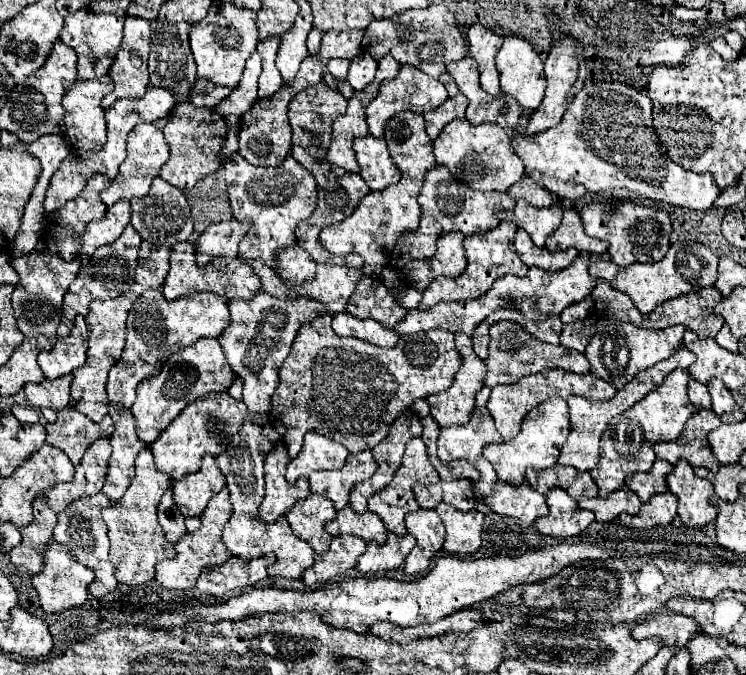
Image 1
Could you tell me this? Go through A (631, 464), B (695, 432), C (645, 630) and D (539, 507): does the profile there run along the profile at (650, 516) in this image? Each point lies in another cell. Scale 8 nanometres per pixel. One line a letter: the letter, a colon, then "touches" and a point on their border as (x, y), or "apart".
A: apart
B: apart
C: apart
D: apart

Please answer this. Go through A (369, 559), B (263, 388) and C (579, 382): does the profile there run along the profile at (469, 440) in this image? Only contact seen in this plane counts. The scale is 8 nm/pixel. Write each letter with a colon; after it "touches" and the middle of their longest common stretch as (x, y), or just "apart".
A: apart
B: apart
C: touches (494, 423)

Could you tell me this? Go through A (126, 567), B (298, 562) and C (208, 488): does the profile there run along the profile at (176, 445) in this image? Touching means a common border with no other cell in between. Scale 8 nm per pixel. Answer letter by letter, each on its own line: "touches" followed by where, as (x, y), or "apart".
A: touches (155, 464)
B: touches (235, 434)
C: touches (198, 469)

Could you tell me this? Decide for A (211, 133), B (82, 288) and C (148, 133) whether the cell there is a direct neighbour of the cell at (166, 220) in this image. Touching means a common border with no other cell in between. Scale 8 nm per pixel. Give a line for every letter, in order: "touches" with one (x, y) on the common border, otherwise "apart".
A: touches (170, 183)
B: touches (136, 230)
C: touches (148, 189)

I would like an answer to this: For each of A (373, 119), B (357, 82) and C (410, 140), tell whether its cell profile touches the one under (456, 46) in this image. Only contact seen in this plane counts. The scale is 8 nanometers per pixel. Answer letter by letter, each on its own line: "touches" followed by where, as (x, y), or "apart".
A: touches (420, 70)
B: touches (370, 55)
C: apart

